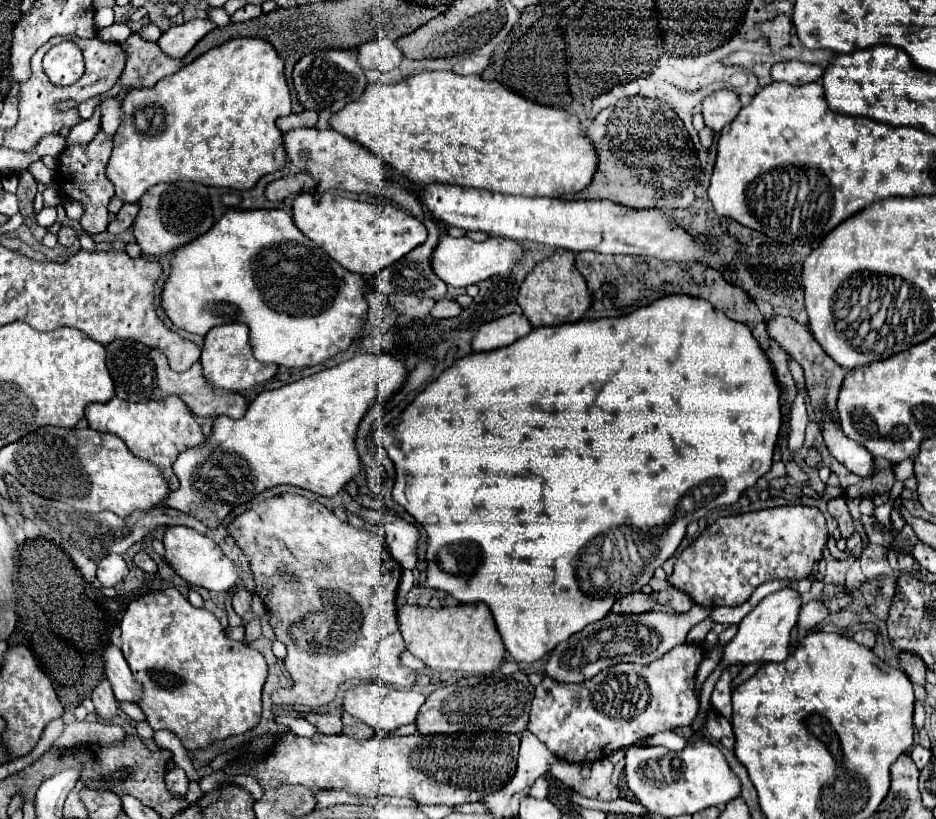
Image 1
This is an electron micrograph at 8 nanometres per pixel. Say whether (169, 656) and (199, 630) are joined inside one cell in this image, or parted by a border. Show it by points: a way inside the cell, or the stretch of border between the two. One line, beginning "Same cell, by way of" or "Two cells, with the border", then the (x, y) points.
Same cell, by way of (200, 638)

